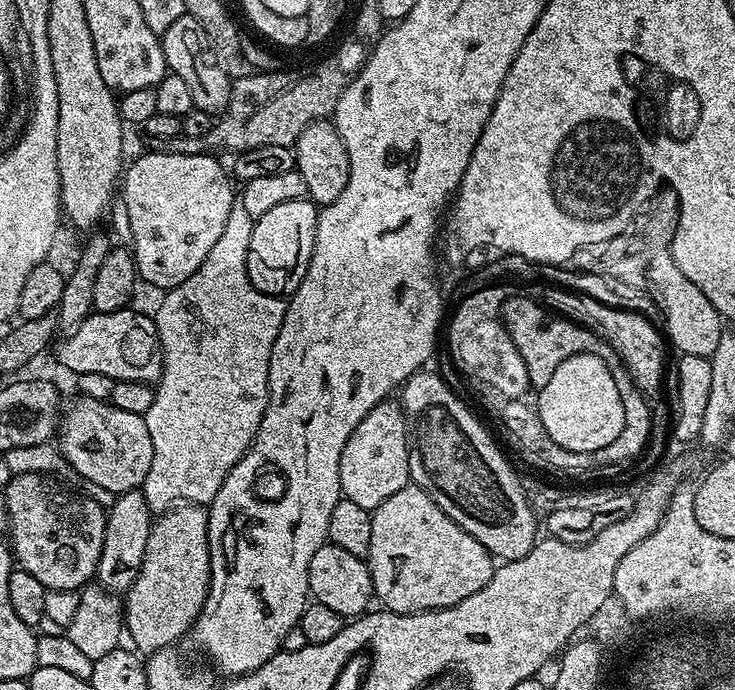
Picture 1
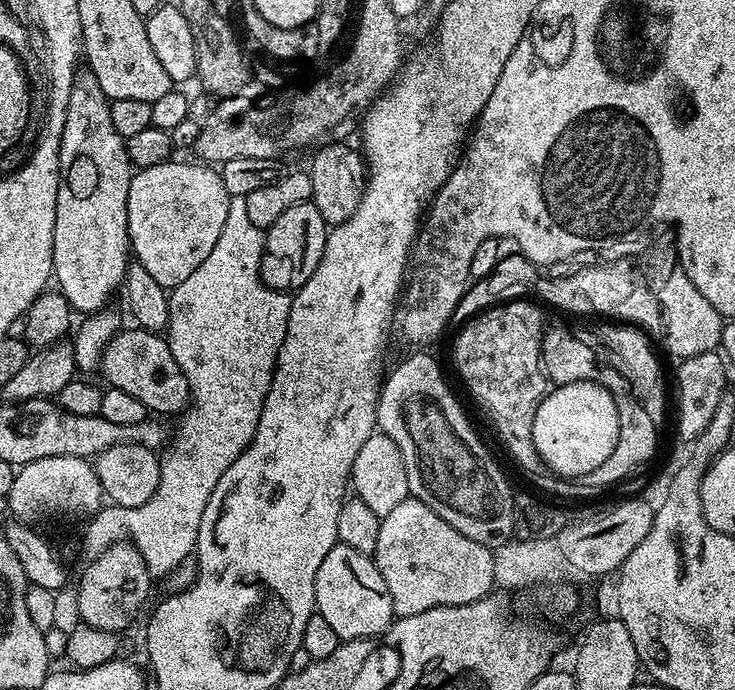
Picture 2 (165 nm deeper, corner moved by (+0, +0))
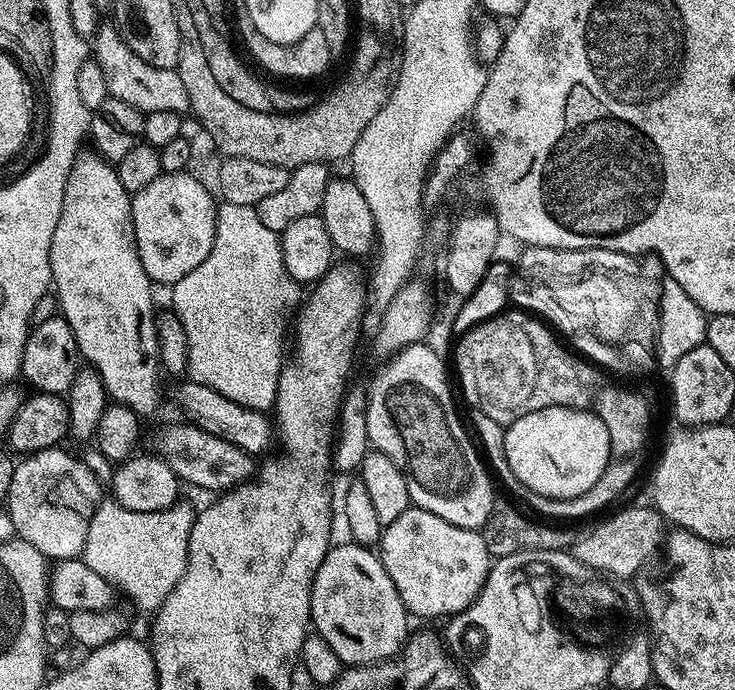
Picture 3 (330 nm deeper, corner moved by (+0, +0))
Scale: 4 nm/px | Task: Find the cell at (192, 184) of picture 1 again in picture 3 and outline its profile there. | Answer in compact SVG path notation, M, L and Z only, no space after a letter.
M187 171L178 172L178 173L163 173L158 178L154 178L154 182L150 182L150 186L146 186L146 190L138 190L132 196L132 225L134 226L134 238L136 239L136 249L138 250L138 258L142 258L142 270L146 270L146 274L152 280L153 285L160 286L160 284L165 284L165 286L171 286L178 283L182 278L186 278L186 274L190 274L190 270L194 270L198 266L202 266L202 262L206 262L206 254L210 254L212 249L212 243L214 242L214 234L216 233L216 210L218 207L217 201L214 199L212 201L212 196L208 193L208 188L200 180L195 180L194 177L188 176Z

